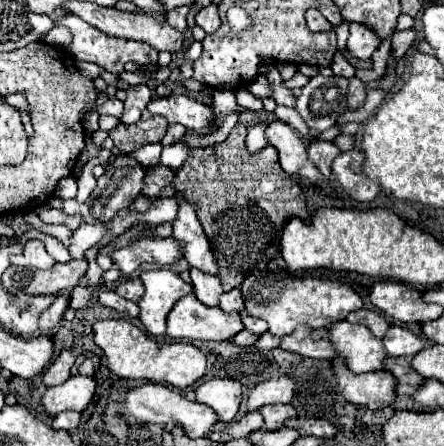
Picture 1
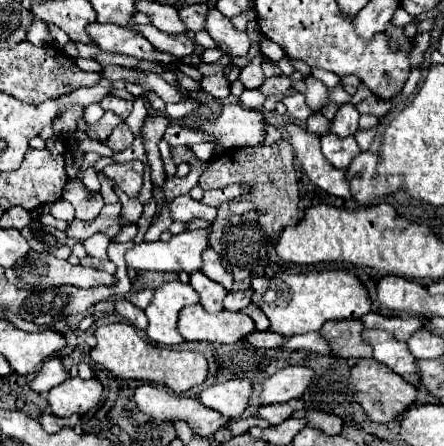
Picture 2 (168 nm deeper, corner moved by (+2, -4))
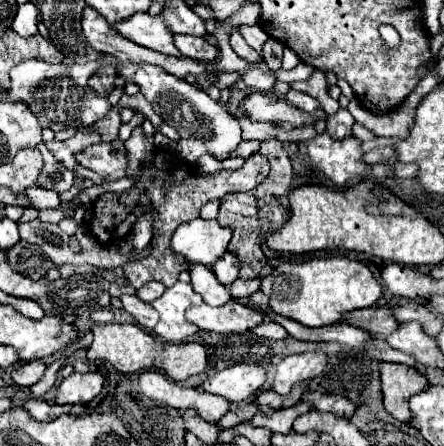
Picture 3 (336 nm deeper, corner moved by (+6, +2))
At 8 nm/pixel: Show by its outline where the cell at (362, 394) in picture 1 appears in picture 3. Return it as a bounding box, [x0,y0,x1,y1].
[379,363,427,423]

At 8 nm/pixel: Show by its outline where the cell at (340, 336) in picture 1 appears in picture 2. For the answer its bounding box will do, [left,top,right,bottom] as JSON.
[365,331,419,375]

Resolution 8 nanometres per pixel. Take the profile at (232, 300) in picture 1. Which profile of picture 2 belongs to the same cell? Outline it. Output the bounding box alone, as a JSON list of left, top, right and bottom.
[223,289,253,311]

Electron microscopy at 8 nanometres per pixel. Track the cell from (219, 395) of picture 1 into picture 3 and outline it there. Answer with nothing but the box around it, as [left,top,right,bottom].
[201,363,265,403]

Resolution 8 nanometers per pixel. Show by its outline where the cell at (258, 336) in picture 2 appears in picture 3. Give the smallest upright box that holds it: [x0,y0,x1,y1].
[253,321,287,339]

